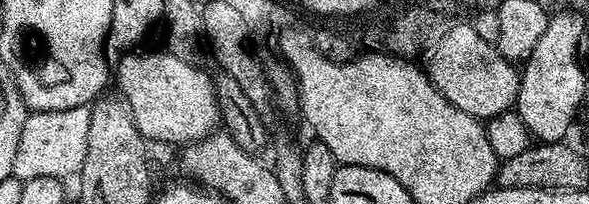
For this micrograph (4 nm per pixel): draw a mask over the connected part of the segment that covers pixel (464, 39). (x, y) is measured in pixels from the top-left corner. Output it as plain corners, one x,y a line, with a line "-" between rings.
466,22
448,27
424,61
430,83
441,92
444,100
479,120
492,119
517,103
520,74
514,66
511,59
505,58
491,43
489,46

